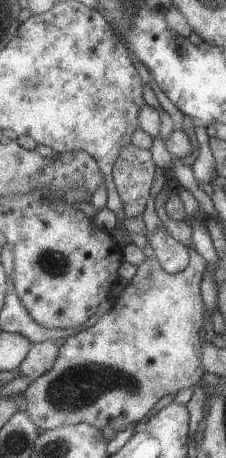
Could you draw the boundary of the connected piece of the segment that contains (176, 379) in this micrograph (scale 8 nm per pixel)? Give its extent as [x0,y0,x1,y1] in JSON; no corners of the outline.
[23,244,207,431]

